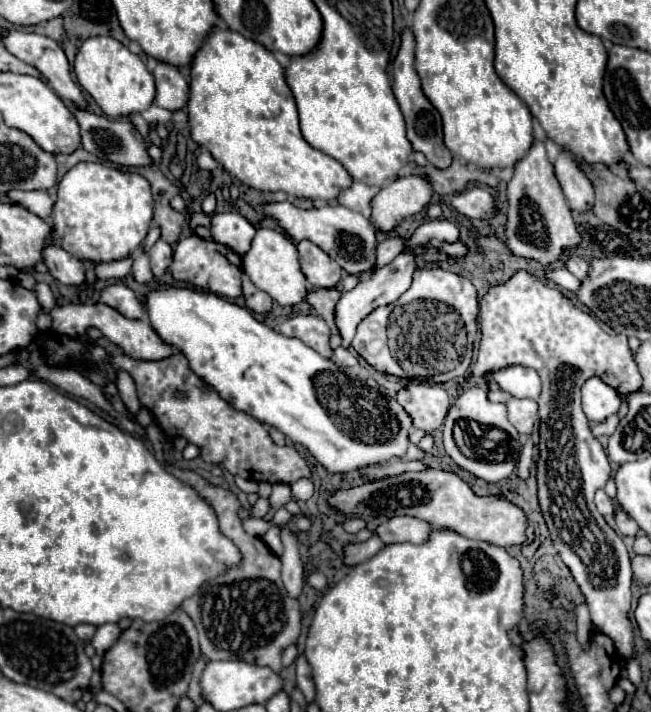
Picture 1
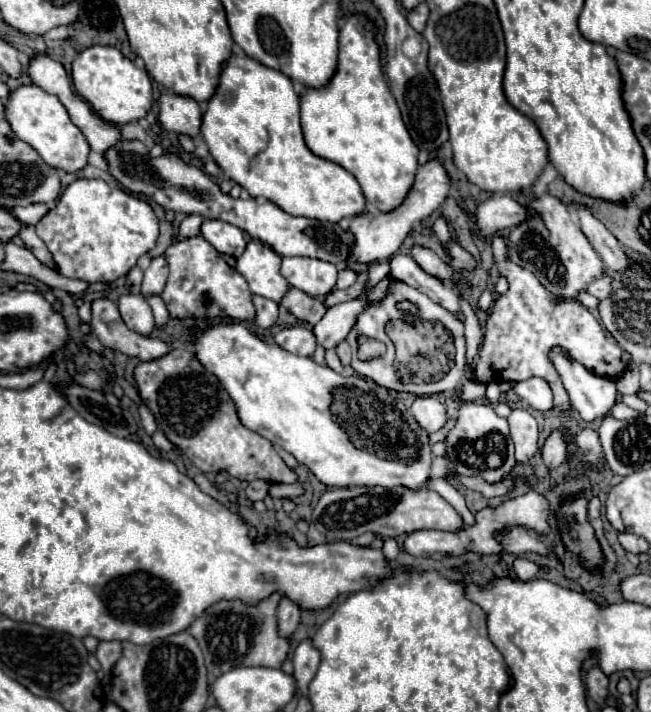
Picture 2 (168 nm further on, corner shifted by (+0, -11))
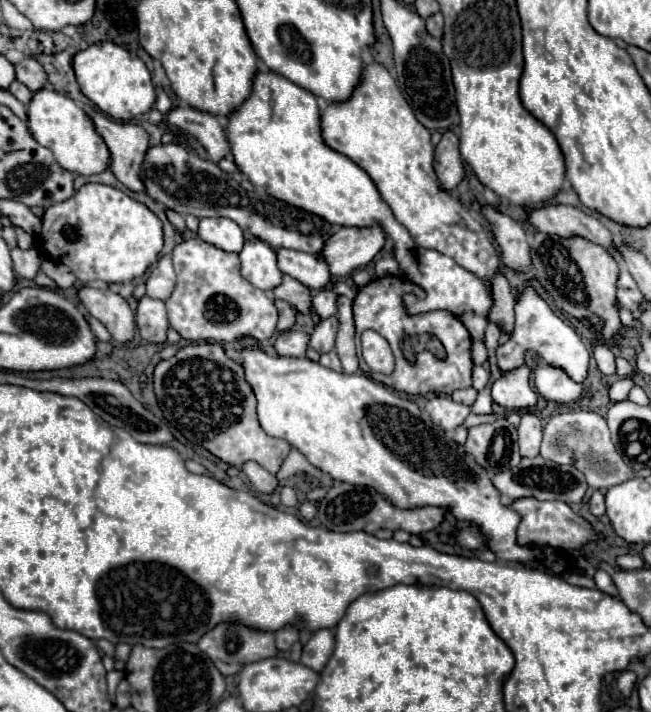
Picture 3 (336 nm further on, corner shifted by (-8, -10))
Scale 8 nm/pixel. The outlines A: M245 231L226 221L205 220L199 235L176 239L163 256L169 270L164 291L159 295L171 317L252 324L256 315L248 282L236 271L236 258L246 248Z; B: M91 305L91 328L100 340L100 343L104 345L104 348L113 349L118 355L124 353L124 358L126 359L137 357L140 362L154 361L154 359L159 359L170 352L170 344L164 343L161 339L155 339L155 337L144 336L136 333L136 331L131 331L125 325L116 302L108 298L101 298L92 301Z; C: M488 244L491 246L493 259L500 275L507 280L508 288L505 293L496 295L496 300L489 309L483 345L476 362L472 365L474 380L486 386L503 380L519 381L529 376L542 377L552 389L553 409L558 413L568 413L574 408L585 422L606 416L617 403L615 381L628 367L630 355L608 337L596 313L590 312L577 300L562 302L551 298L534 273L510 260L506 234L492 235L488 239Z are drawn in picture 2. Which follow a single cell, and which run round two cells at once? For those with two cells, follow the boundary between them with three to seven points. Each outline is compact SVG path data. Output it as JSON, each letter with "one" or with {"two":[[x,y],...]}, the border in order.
{"A":{"two":[[199,234],[217,250],[224,254],[231,254],[235,258]]},"B":"one","C":{"two":[[614,381],[596,374],[571,358],[560,345],[554,345],[548,356],[572,407]]}}

